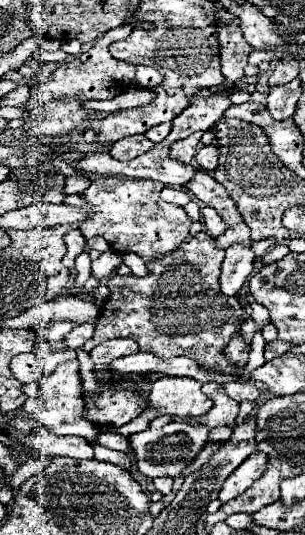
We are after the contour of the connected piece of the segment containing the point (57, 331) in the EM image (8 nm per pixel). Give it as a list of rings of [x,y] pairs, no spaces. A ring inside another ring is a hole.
[[[73,321],[51,323],[51,325],[49,325],[49,327],[45,327],[43,331],[39,331],[39,335],[37,335],[37,347],[47,343],[47,345],[49,345],[51,349],[55,349],[55,351],[63,351],[63,349],[67,349],[67,347],[65,347],[65,343],[63,343],[65,333],[67,333],[67,331],[71,331],[71,329],[75,329],[77,325],[81,325],[81,323],[73,323]]]

